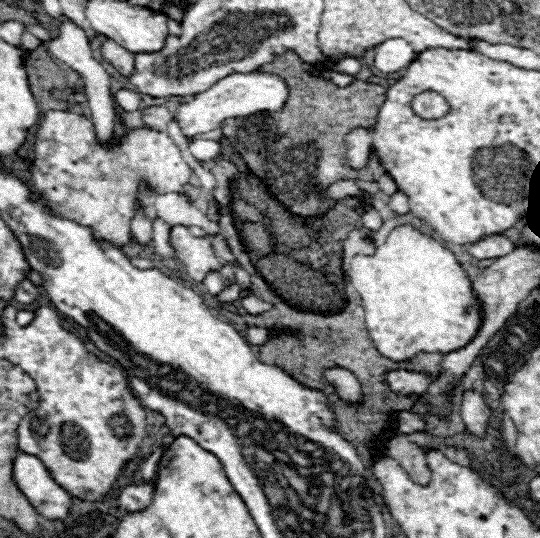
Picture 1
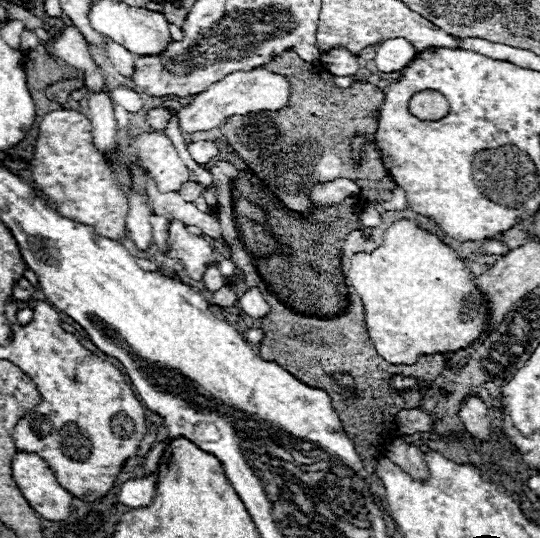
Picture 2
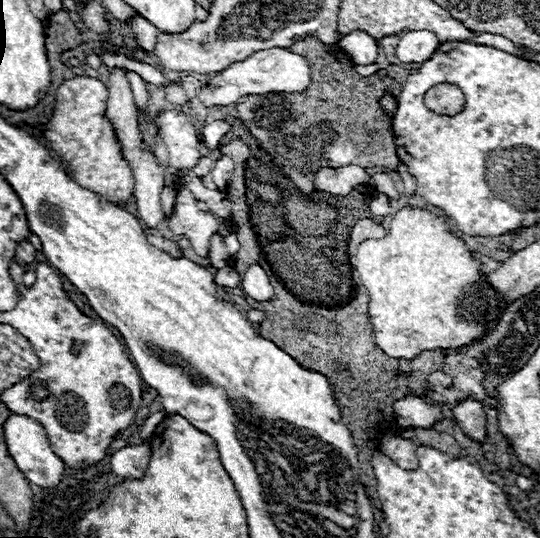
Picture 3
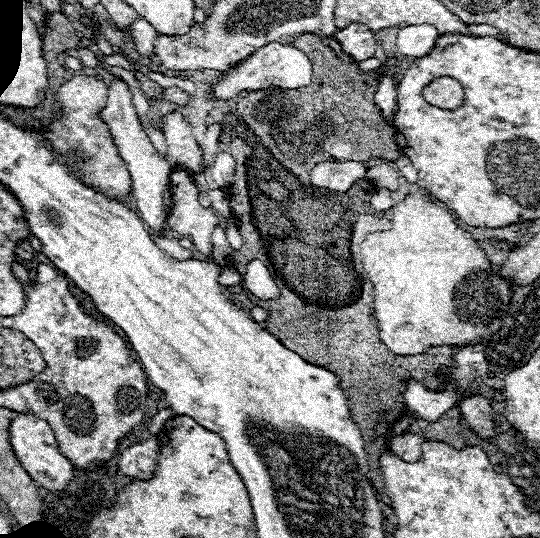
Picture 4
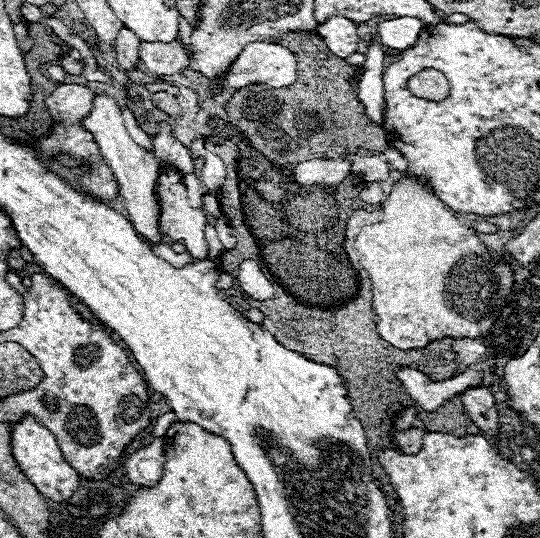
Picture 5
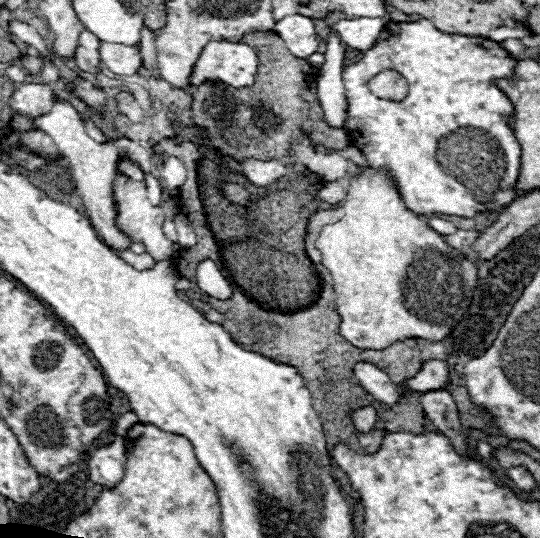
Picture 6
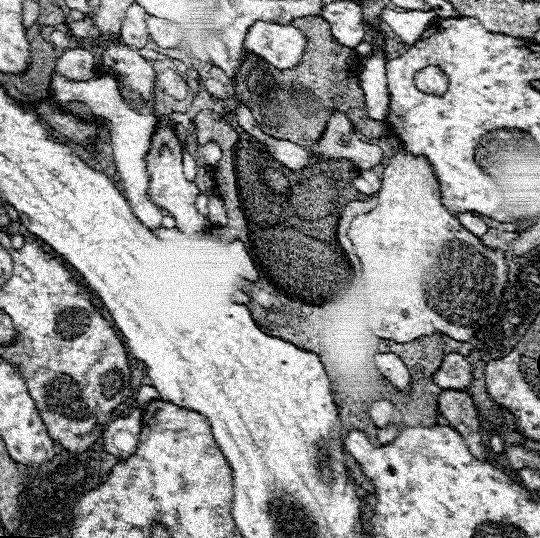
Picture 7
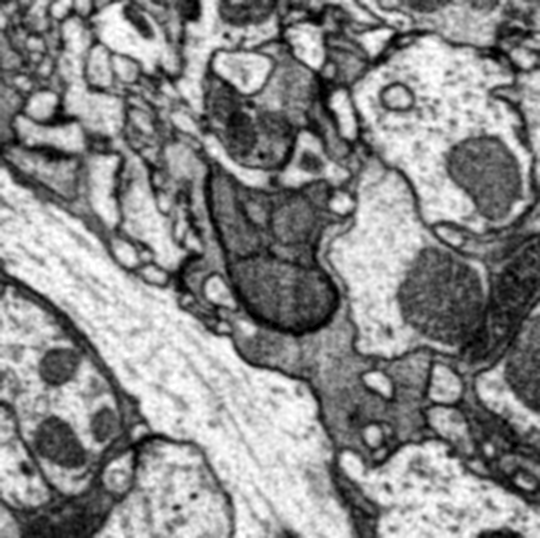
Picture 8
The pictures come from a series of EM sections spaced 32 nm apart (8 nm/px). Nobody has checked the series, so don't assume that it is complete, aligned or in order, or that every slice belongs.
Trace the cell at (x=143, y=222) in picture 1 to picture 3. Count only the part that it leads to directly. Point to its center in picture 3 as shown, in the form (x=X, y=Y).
(x=121, y=111)

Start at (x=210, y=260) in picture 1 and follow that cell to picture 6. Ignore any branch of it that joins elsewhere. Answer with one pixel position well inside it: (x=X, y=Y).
(x=138, y=218)

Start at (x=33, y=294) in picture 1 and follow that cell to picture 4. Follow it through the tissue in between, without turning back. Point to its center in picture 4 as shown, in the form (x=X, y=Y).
(x=25, y=252)

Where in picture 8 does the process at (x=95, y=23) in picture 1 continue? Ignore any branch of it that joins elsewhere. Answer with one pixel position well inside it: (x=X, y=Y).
(x=125, y=29)

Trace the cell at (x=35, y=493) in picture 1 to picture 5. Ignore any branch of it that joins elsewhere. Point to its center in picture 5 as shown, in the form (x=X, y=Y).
(x=37, y=453)

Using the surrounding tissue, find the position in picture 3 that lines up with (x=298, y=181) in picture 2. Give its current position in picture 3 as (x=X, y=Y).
(x=311, y=166)

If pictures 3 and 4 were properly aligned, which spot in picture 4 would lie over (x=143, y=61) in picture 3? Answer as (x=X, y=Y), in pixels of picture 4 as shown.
(x=142, y=61)

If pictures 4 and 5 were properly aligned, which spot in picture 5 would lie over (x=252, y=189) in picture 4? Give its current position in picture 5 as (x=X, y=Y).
(x=243, y=190)

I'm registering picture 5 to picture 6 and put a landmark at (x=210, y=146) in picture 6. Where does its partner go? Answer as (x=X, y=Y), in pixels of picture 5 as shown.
(x=250, y=145)

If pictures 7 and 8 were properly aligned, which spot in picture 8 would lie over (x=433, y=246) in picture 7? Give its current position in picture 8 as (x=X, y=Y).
(x=412, y=262)

